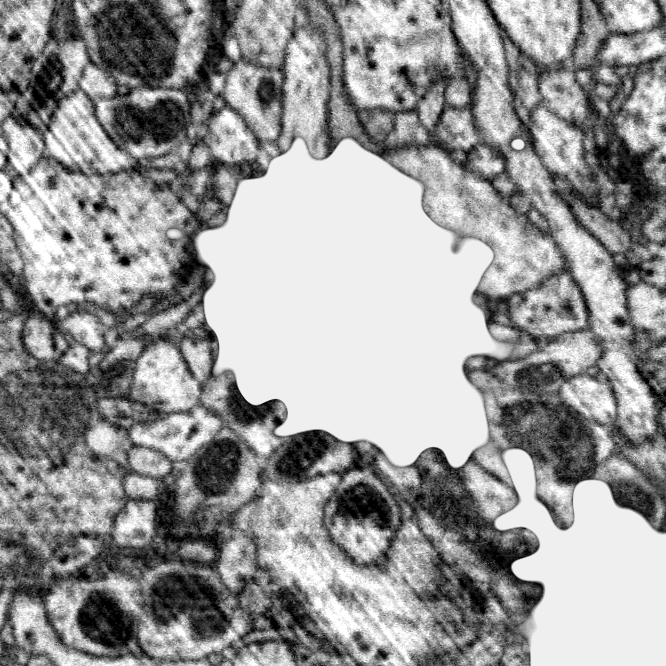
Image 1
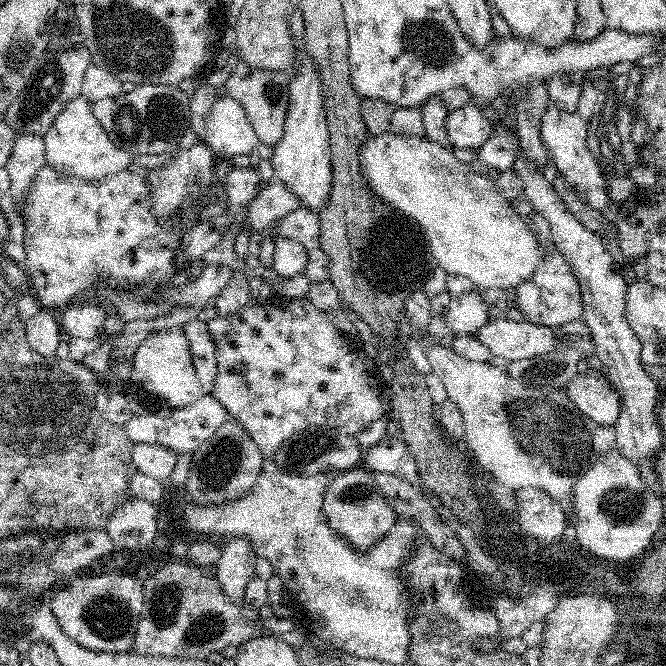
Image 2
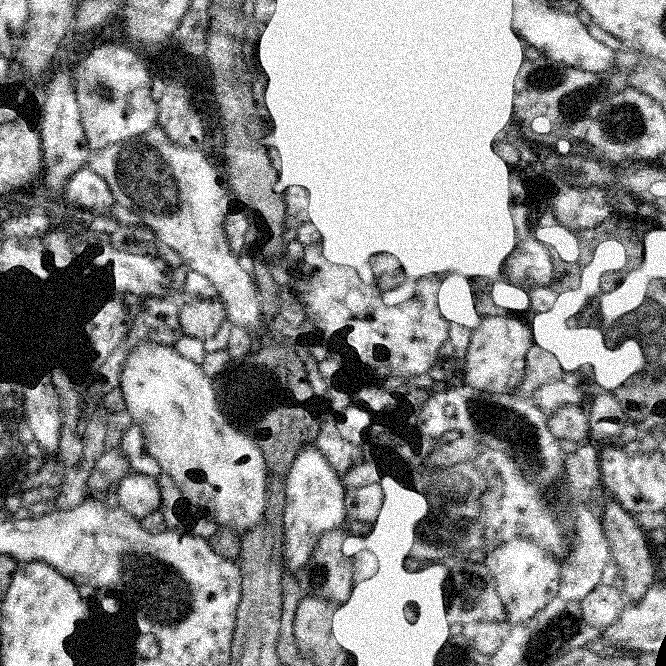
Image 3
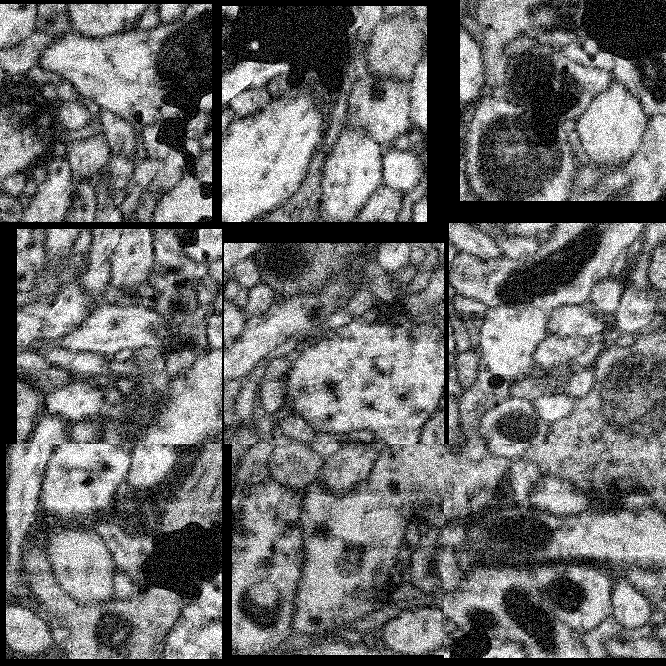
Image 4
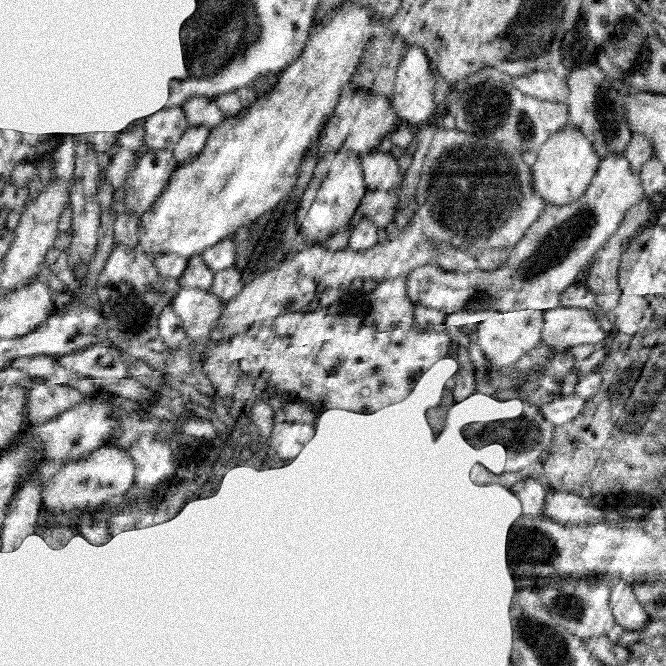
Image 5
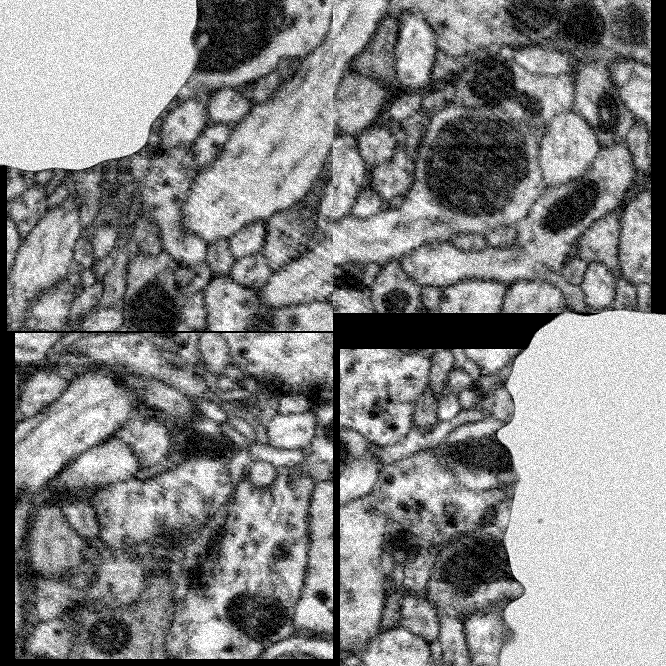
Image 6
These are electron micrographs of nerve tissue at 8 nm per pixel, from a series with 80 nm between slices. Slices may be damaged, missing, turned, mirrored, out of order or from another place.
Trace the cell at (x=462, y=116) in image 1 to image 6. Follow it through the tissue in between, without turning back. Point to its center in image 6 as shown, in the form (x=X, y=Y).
(x=185, y=122)

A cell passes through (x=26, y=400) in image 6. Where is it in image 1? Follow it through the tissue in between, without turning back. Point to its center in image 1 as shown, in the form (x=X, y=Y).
(x=589, y=398)

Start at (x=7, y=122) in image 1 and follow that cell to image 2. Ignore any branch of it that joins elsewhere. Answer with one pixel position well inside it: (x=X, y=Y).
(x=27, y=156)

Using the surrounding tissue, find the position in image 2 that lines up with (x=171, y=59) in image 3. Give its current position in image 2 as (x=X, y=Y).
(x=562, y=553)

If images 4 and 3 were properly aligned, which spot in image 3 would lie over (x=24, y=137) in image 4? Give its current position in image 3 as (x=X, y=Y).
(x=0, y=457)

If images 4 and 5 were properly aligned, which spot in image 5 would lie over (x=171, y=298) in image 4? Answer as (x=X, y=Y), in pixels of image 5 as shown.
(x=124, y=304)

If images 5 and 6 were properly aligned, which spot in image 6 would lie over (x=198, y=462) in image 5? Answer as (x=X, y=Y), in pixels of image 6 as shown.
(x=194, y=456)

